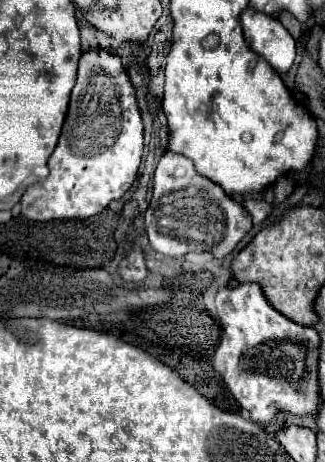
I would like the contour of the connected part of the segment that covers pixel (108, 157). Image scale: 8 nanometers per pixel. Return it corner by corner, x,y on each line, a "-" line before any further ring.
88,50
80,58
68,116
56,150
48,160
50,176
30,186
20,204
28,220
92,218
112,200
120,200
136,180
144,148
144,126
134,88
120,60
106,50

